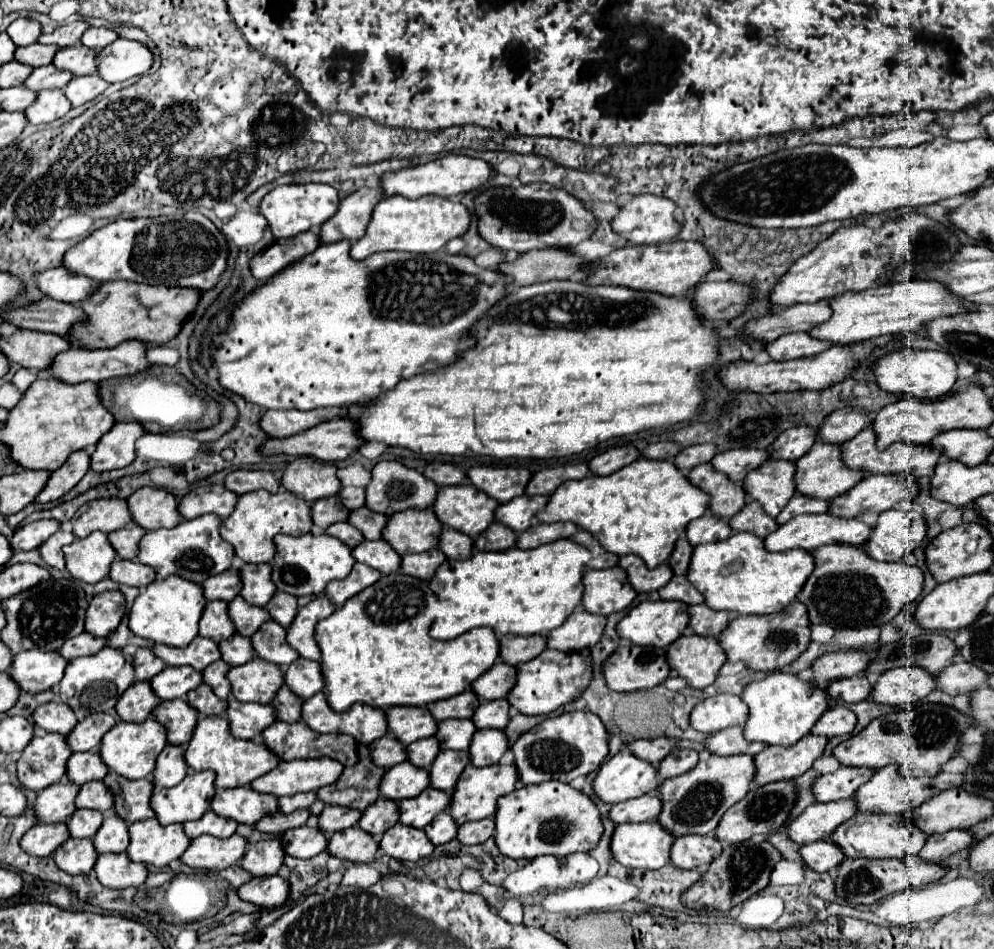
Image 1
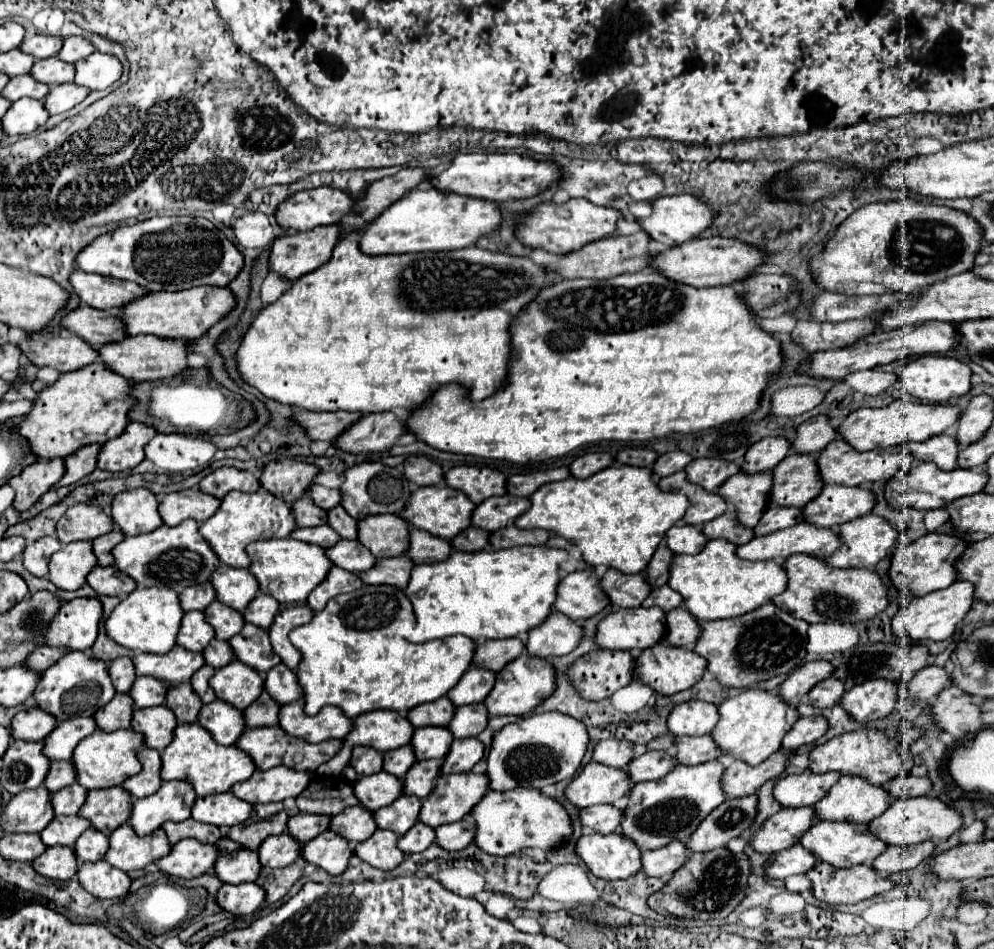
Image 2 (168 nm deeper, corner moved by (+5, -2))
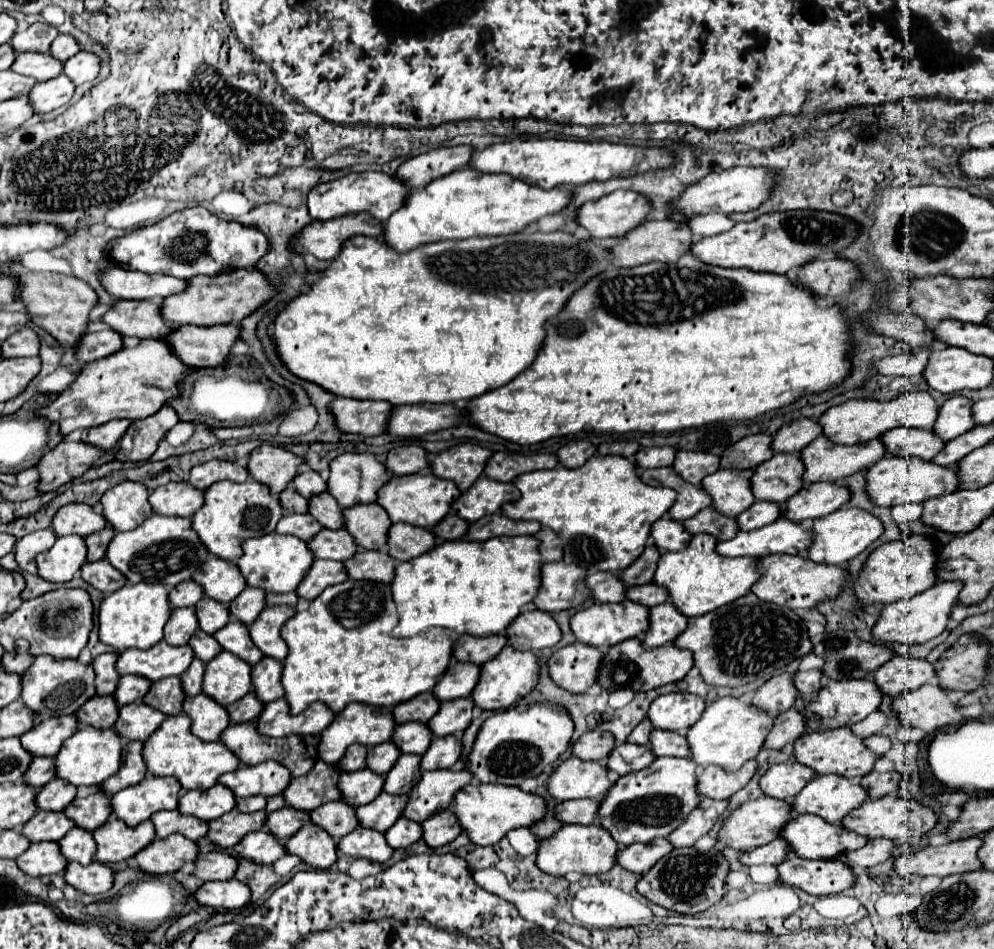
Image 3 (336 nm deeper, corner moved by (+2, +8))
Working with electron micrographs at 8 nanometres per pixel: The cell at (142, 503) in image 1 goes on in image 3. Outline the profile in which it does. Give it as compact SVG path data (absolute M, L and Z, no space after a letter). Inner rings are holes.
M121 481L109 489L103 499L103 515L115 531L129 531L139 527L147 517L153 515L149 503L149 489L135 481Z

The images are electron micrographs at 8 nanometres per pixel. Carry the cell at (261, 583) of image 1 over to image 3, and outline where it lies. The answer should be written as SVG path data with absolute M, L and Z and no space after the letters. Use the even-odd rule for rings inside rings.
M211 555L203 563L201 571L193 575L193 579L203 585L207 597L217 599L221 603L231 603L247 587L239 567L215 555Z

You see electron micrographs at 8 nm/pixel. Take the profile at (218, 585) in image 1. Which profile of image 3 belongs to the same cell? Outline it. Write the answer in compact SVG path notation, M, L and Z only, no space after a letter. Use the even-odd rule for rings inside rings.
M193 579L179 583L169 593L169 601L173 607L193 607L201 597L203 597L203 587L197 585Z

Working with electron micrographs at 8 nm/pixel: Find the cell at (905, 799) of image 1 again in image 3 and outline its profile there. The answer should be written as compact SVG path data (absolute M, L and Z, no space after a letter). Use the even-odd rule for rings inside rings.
M817 775L793 803L795 813L813 813L827 823L841 823L845 815L869 801L863 785L841 775Z

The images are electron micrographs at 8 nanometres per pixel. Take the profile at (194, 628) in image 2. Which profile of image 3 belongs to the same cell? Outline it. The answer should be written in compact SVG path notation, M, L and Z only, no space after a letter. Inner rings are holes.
M195 607L173 609L173 617L165 625L165 641L171 645L187 645L193 633L199 629Z

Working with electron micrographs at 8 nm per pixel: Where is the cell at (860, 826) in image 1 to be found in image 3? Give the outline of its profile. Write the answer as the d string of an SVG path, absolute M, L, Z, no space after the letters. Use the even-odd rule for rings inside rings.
M797 815L795 819L789 821L789 825L783 827L783 839L787 839L793 851L803 859L837 859L847 851L855 851L863 847L869 841L863 835L855 835L843 825L825 823L819 815Z

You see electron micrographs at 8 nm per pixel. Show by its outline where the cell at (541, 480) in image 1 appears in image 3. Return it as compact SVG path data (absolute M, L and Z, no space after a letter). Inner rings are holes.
M493 453L489 459L489 467L485 467L485 475L501 481L501 483L513 483L517 475L539 471L539 469L555 469L559 465L557 455L543 453L543 455L519 455L519 453Z

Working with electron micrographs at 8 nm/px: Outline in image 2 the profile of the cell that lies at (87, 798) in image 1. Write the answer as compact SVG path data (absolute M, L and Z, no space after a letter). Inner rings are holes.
M72 783L68 787L62 787L60 791L52 793L50 805L54 809L54 815L76 815L78 809L86 801L86 789L82 789L78 783Z

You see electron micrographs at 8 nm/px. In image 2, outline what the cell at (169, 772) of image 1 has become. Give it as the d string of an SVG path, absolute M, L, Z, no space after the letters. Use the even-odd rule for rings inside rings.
M140 749L138 751L138 761L142 761L142 771L130 777L130 781L124 781L122 787L136 799L142 799L146 795L152 795L156 789L160 789L162 779L160 779L160 753L154 749Z

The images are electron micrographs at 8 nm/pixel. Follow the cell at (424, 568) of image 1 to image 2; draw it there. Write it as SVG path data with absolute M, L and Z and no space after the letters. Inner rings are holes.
M402 555L392 559L378 559L372 569L358 573L358 577L364 585L394 585L396 589L404 589L408 585L410 571L412 561Z

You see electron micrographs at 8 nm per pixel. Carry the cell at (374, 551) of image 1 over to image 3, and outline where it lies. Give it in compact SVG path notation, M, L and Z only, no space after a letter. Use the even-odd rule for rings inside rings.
M325 529L307 543L317 559L347 561L359 551L359 545L353 541L353 537L349 535L347 529L337 529L337 531Z

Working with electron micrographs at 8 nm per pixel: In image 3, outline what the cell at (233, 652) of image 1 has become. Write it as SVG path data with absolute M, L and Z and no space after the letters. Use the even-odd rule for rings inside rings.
M201 629L193 635L193 639L189 641L189 645L193 647L195 657L201 657L203 663L209 663L215 655L219 655L219 651L223 651L221 645L217 643L217 639L213 639L211 633L205 633Z

